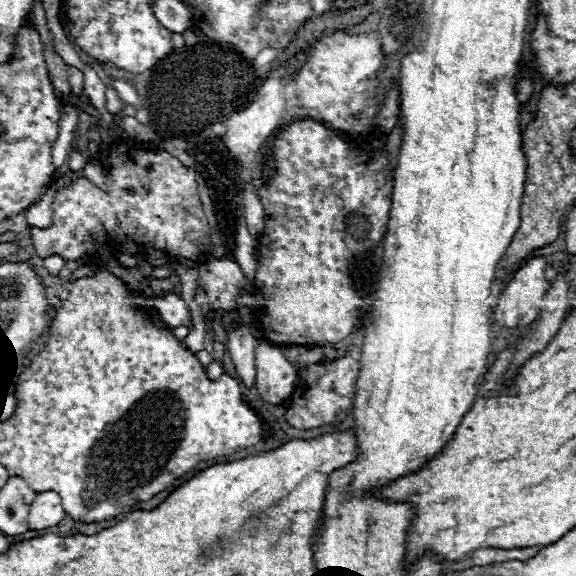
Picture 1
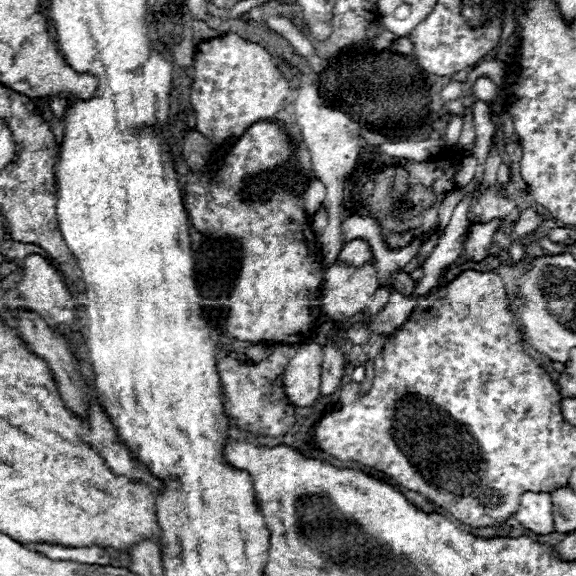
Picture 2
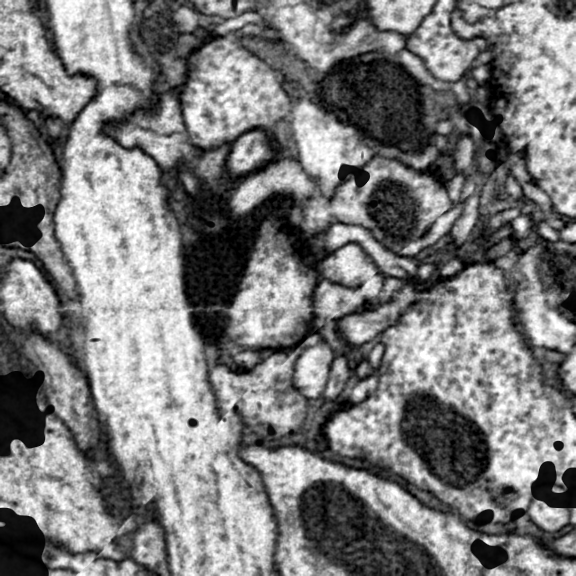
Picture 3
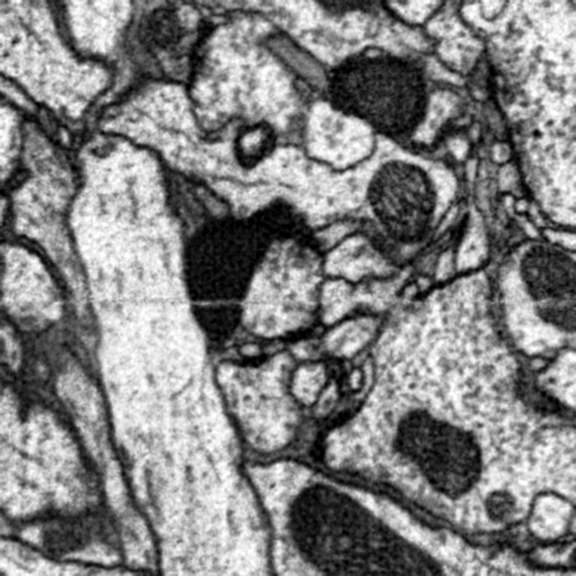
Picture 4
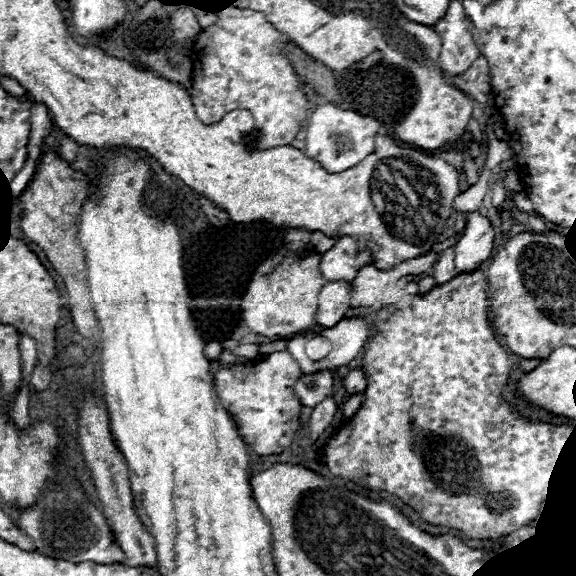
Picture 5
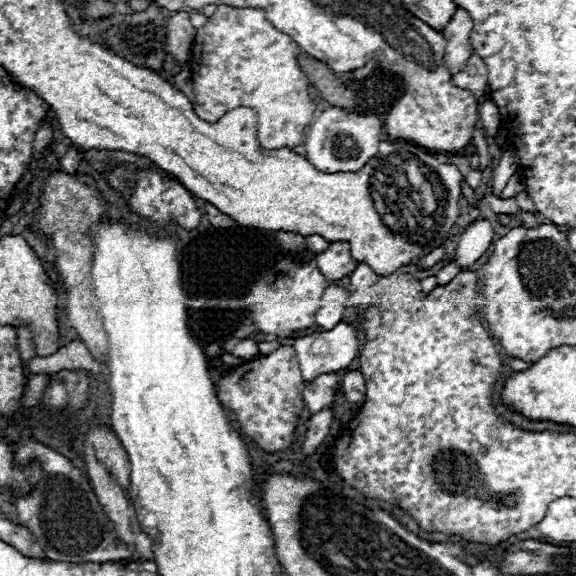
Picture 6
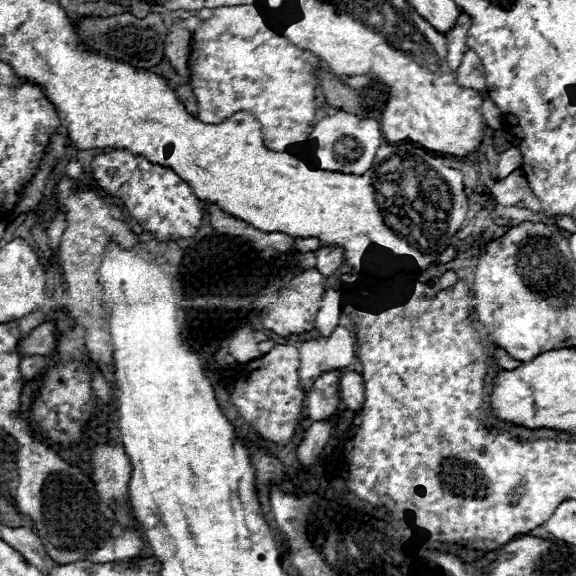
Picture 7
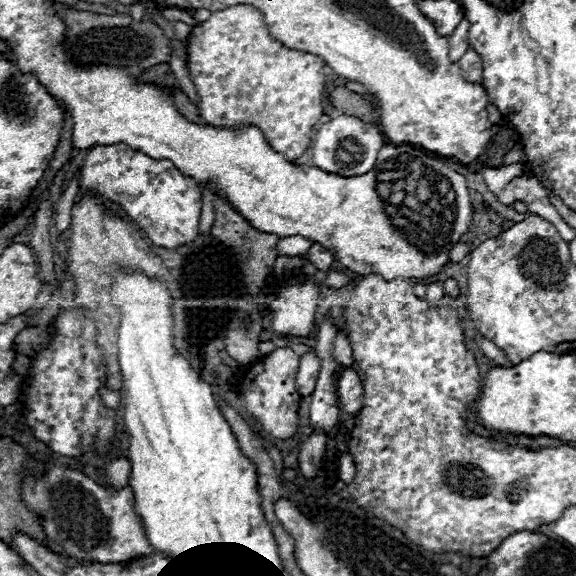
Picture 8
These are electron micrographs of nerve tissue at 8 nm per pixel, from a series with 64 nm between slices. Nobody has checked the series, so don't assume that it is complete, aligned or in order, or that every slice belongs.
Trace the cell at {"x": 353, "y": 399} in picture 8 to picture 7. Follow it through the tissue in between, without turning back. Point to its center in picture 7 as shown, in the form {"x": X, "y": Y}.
{"x": 352, "y": 386}

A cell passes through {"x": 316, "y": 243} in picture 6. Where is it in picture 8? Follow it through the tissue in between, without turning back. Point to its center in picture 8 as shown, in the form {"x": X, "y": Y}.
{"x": 292, "y": 246}

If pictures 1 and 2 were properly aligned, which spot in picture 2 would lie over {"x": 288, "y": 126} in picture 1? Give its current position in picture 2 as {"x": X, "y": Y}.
{"x": 287, "y": 126}

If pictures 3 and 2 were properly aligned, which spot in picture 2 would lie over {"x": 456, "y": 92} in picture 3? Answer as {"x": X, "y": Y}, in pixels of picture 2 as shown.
{"x": 463, "y": 85}

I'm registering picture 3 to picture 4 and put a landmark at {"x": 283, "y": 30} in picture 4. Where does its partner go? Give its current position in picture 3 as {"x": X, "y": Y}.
{"x": 276, "y": 37}

